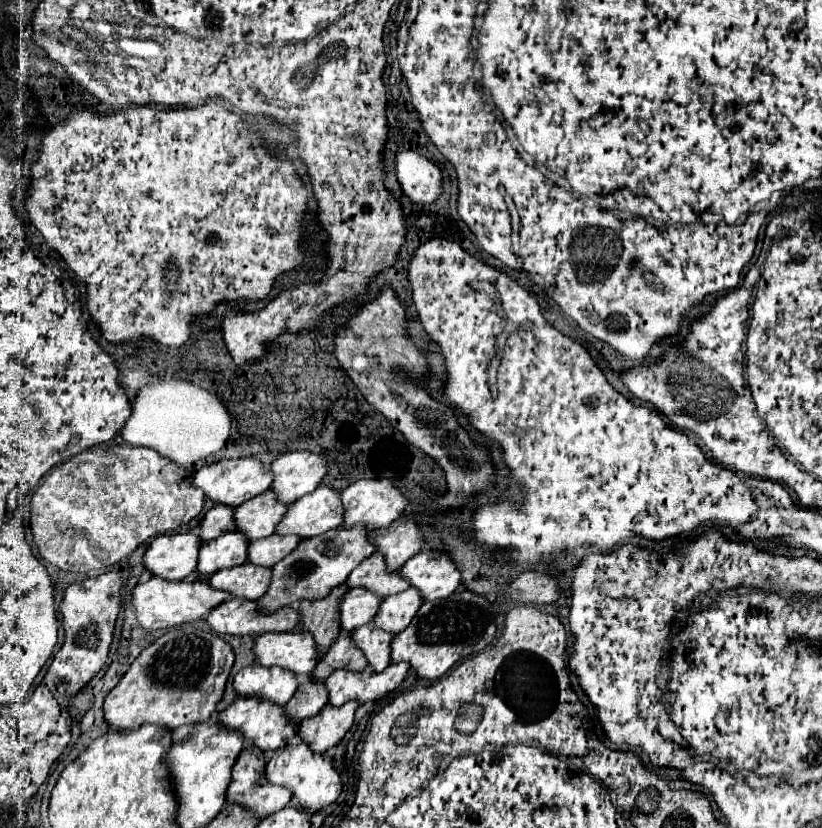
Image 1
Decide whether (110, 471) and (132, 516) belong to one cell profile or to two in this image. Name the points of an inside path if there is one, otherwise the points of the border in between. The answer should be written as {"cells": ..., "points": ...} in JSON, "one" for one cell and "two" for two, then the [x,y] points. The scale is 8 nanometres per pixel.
{"cells":"one","points":[[137,494]]}

